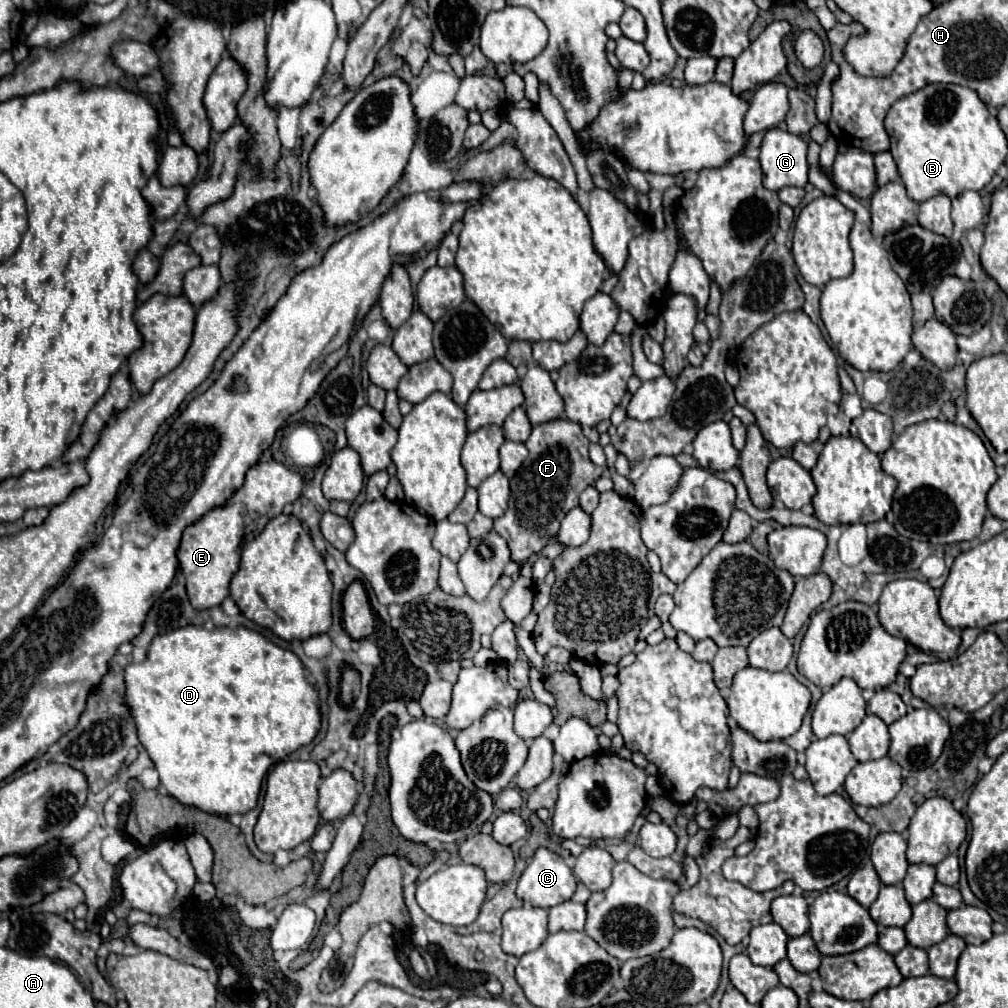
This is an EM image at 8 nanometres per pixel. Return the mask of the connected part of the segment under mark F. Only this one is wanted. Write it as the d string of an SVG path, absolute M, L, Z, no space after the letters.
M566 418L534 426L530 438L526 440L528 458L516 476L510 480L510 502L504 516L494 520L494 530L508 542L512 560L522 564L532 554L540 552L550 534L558 534L562 518L570 508L578 506L580 492L594 484L604 468L596 466L588 458L588 438L582 434L580 424L574 424Z

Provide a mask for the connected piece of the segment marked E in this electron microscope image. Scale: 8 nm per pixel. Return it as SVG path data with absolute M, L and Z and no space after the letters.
M280 462L256 464L246 472L246 482L232 498L204 518L194 522L184 530L182 544L178 548L180 570L186 576L186 590L190 604L196 610L208 610L220 606L222 600L230 594L230 580L240 564L240 550L244 538L258 536L266 522L282 512L286 504L292 504L302 490L302 478L298 472L292 472Z

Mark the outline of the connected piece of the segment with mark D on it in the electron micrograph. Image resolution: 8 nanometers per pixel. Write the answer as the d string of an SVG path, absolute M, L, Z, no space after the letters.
M184 626L178 630L172 630L170 634L160 634L152 640L148 648L148 658L142 664L130 664L126 666L126 704L130 706L130 714L134 714L136 726L138 726L138 738L144 744L146 752L156 764L156 770L160 774L160 784L168 790L170 796L180 800L186 806L196 806L208 814L216 816L230 816L230 814L246 814L258 804L258 796L262 790L262 780L266 778L268 770L286 760L292 752L296 752L302 746L308 746L314 736L320 730L320 698L314 684L308 682L306 670L300 662L300 658L286 648L276 646L266 636L262 636L256 630L238 626L238 628L214 628L204 630L202 626Z

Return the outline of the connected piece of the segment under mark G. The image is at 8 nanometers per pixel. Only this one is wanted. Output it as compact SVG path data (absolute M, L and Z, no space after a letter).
M770 128L760 146L764 186L780 190L784 186L804 186L808 182L808 144L788 130Z

